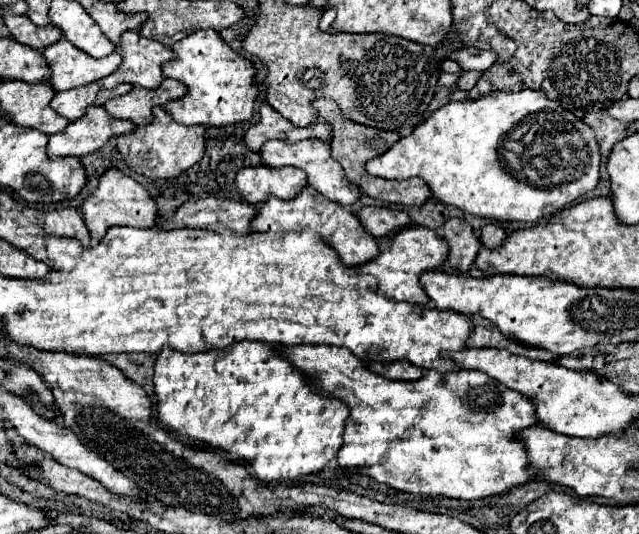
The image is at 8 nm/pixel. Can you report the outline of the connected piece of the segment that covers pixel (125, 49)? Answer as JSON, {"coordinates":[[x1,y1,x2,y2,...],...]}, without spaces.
{"coordinates":[[138,31,122,33,118,51,122,53,122,65,118,67,118,73,98,81,102,89,112,89,118,83,154,89,164,79,162,63,172,59,172,51,168,47,142,37]]}

